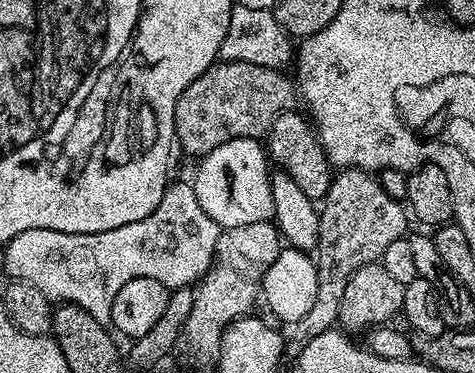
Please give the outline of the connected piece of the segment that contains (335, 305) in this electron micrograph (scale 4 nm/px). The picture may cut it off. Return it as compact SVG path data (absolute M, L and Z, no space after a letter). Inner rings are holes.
M357 167L339 170L331 178L326 198L321 200L318 213L318 246L316 264L319 285L316 301L312 309L293 324L295 344L306 343L312 337L331 330L338 323L340 301L344 289L356 269L365 263L377 263L381 260L384 249L392 241L407 234L406 219L408 211L399 200L384 193L381 182L371 172L359 171Z

